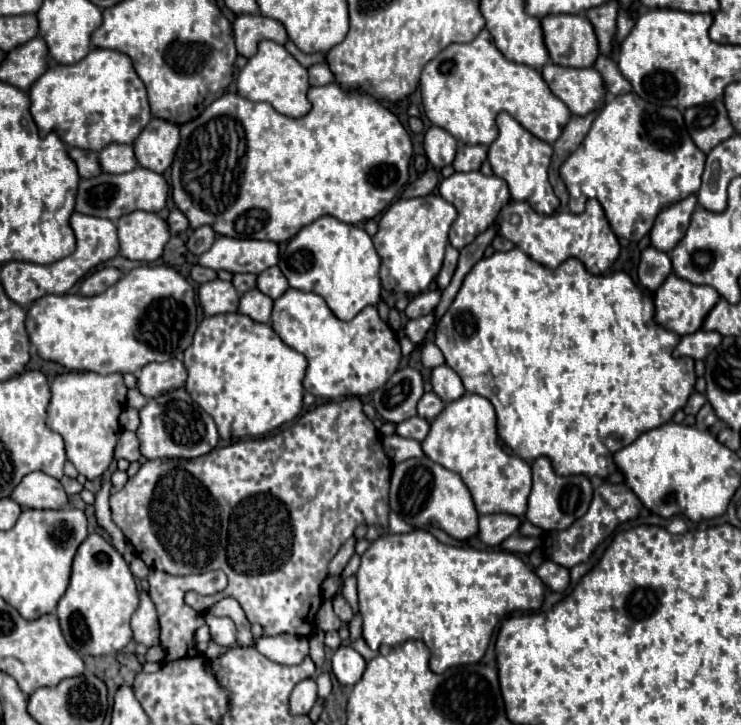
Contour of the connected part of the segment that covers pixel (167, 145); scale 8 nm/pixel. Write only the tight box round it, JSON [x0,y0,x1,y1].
[134,118,180,174]

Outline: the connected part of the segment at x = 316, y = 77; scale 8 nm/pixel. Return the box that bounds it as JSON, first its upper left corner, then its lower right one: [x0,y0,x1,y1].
[308,64,336,86]

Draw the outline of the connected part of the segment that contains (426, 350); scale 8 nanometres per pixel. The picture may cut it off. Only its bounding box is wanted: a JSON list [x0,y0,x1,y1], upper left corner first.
[422,340,444,368]

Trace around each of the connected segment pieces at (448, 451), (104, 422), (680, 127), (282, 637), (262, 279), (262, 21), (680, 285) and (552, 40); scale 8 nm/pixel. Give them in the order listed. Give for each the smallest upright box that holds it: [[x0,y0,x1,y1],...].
[[422,394,532,516],[46,372,126,480],[560,92,706,242],[256,634,308,666],[258,266,290,300],[232,14,288,58],[654,274,720,336],[542,14,600,68]]

